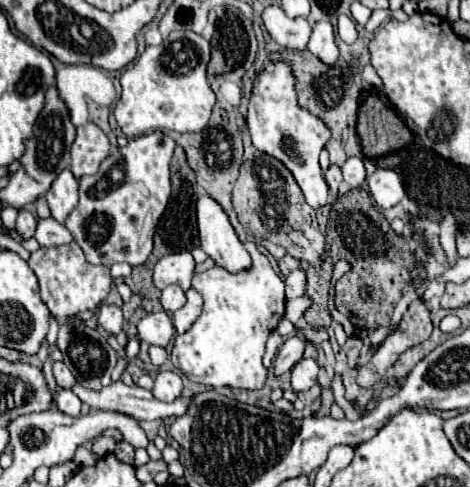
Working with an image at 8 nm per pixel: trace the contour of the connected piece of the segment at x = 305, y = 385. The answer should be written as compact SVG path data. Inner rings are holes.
M301 359L293 369L291 369L291 387L295 393L309 391L313 385L317 385L317 375L319 375L319 365L315 359Z

